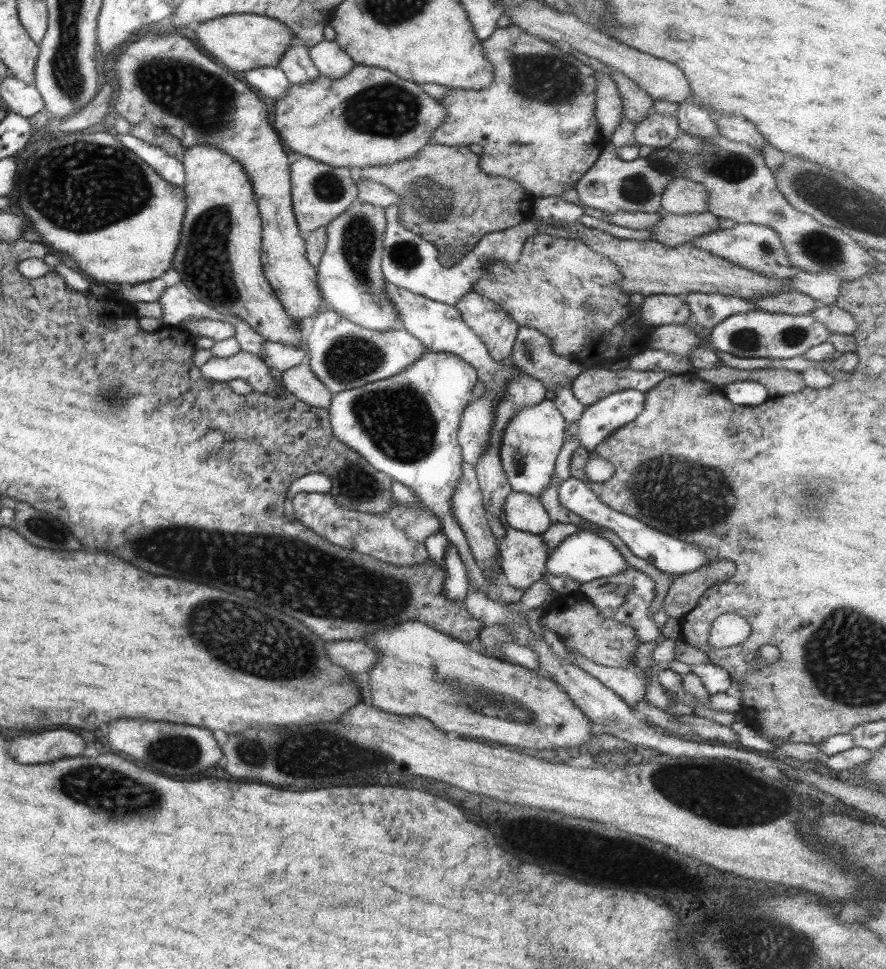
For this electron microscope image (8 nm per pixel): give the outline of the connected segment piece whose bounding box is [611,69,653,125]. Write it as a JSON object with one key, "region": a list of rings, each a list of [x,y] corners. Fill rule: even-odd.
{"region":[[[611,69],[611,74],[622,98],[622,113],[629,122],[635,125],[652,110],[653,100],[643,89],[639,88],[619,71]]]}

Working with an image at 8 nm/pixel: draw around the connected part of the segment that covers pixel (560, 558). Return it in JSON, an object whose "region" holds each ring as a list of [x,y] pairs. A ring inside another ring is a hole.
{"region":[[[579,528],[573,534],[567,535],[567,538],[552,550],[546,561],[546,572],[551,576],[562,576],[570,578],[578,584],[595,580],[599,577],[611,576],[628,569],[629,565],[623,560],[606,539],[599,537],[588,529]]]}

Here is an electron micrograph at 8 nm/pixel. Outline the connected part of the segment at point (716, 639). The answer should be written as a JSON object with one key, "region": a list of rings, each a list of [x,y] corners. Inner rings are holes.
{"region":[[[723,613],[712,622],[707,644],[717,649],[734,647],[741,644],[749,633],[749,626],[743,618],[733,613]]]}

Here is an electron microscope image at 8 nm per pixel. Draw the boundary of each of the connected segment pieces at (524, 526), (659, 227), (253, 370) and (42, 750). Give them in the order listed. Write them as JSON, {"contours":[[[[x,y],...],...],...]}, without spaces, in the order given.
{"contours":[[[[511,491],[502,504],[505,525],[521,532],[543,534],[551,524],[540,500],[533,495]]],[[[665,211],[649,231],[653,240],[673,248],[690,242],[696,236],[719,230],[717,219],[709,211],[688,212],[687,214],[671,214]]],[[[241,350],[229,358],[224,354],[211,354],[211,357],[199,367],[201,376],[207,380],[229,382],[241,378],[251,386],[253,392],[261,394],[271,394],[280,386],[280,383],[269,375],[269,369],[261,358]]],[[[51,730],[35,736],[21,736],[11,742],[11,758],[23,765],[44,764],[65,758],[81,757],[83,738],[69,730]]]]}

